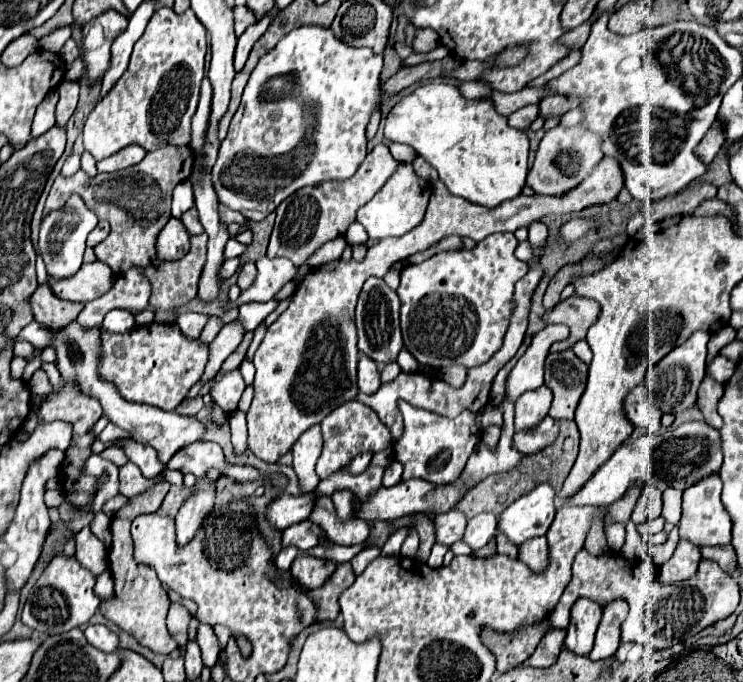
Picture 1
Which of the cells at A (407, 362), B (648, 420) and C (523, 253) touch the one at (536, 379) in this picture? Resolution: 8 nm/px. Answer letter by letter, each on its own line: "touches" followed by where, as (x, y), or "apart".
A: apart
B: apart
C: apart

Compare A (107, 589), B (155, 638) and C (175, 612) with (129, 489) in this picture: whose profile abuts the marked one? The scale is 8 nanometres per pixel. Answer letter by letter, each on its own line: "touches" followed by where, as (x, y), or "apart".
A: apart
B: touches (146, 489)
C: apart

